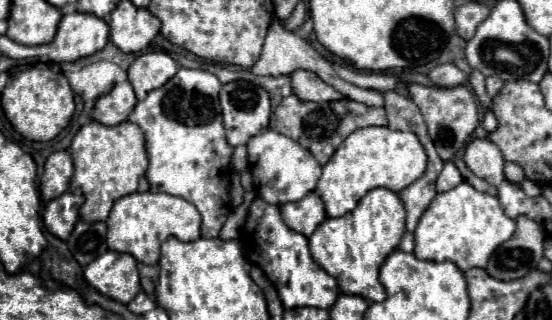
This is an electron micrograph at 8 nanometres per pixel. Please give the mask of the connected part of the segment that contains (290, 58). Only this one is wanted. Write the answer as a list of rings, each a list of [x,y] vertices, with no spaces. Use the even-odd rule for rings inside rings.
[[[274,18],[272,20],[272,26],[268,30],[268,36],[266,36],[266,42],[264,42],[264,50],[262,50],[262,56],[260,60],[252,66],[252,72],[254,74],[260,74],[260,76],[284,76],[284,74],[292,74],[294,70],[310,70],[314,74],[318,74],[326,84],[330,84],[332,88],[336,88],[342,96],[350,98],[350,100],[356,100],[356,102],[362,102],[362,104],[368,104],[368,106],[384,106],[384,96],[376,90],[366,90],[366,88],[358,88],[354,84],[348,84],[346,80],[342,80],[336,70],[332,68],[332,64],[320,56],[310,42],[306,42],[304,38],[296,36],[294,32],[288,32],[280,26],[280,20]]]

